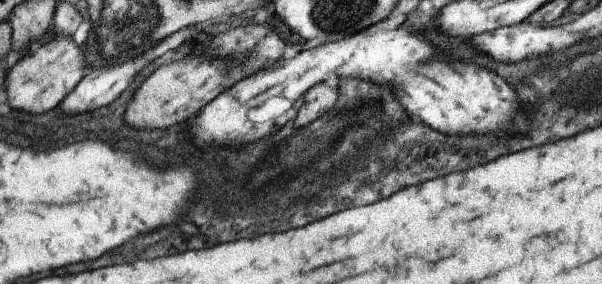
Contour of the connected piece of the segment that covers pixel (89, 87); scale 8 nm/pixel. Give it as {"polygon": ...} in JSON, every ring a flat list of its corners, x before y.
{"polygon":[[146,53,142,55,136,55,134,59,124,61,120,64,112,64,110,67,99,68,94,71,90,71,82,77,82,80,59,102,60,110,64,114,84,114,84,112,92,112,96,108,102,108,102,106,108,106,111,102,114,102,116,98,126,90,126,87,133,81,134,76,138,74,138,70,134,68,134,61,144,57]]}

